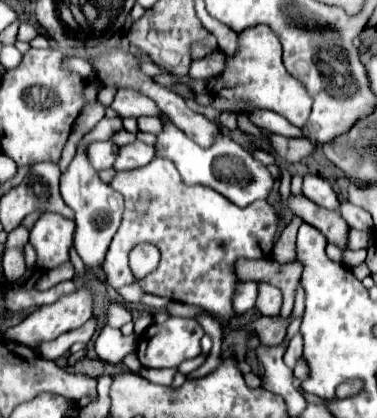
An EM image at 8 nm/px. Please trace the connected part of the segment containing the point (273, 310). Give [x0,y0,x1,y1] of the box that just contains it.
[256,284,280,316]

